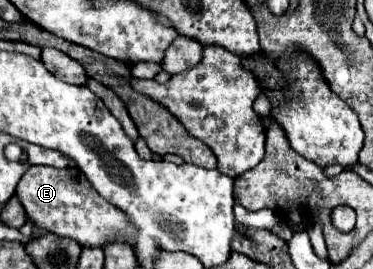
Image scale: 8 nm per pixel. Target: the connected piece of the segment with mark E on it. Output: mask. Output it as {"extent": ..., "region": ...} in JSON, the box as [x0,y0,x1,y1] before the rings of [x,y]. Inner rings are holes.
{"extent":[17,165,135,247],"region":[[[33,165],[21,177],[17,185],[17,197],[21,199],[27,217],[49,233],[71,237],[83,247],[103,247],[103,243],[113,237],[123,237],[129,245],[133,245],[135,227],[131,227],[129,219],[123,217],[123,211],[117,211],[117,207],[107,203],[91,187],[79,169],[53,169],[47,165]]]}

